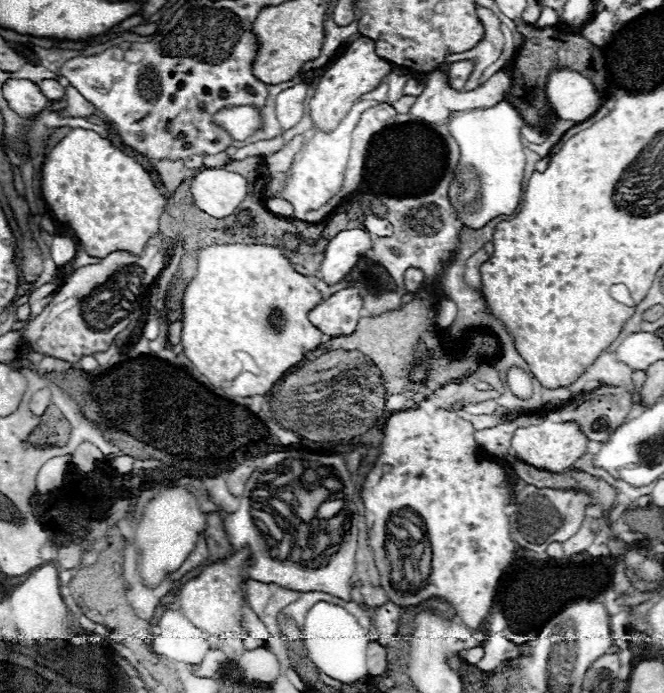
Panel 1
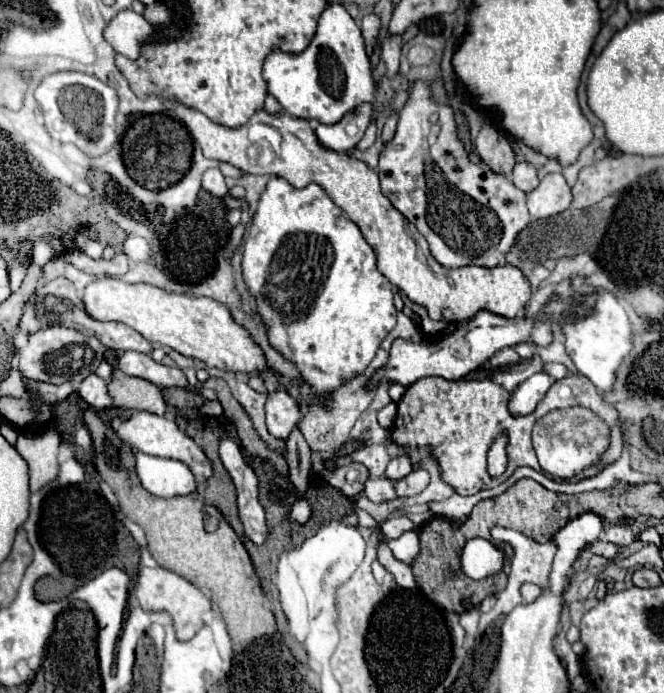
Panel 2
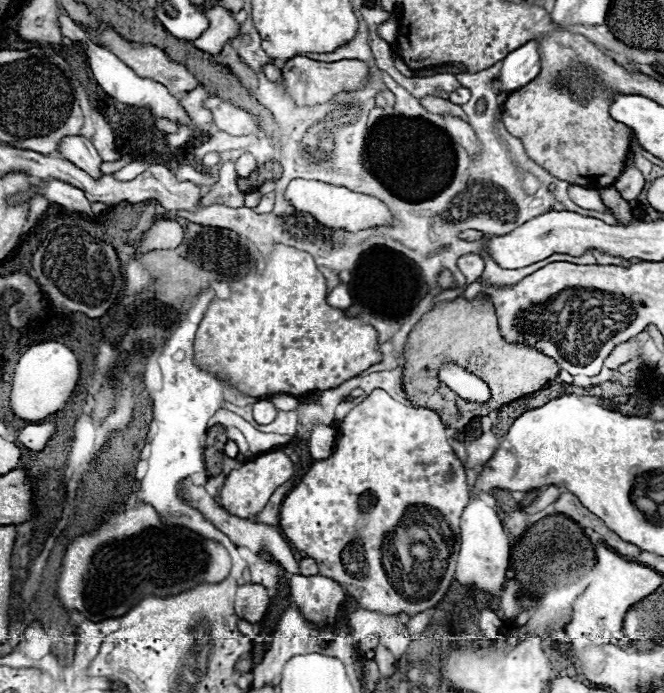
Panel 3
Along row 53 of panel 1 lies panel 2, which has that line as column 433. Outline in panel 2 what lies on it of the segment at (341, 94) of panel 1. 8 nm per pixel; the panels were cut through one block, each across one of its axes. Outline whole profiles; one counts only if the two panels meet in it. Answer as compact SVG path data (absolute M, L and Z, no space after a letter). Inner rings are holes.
M550 298L550 302L542 308L542 312L546 312L550 318L548 320L526 320L526 318L502 318L496 316L492 312L478 312L472 320L468 320L466 324L458 326L452 334L448 334L446 338L440 338L436 342L406 342L406 340L396 340L392 344L390 350L390 360L388 364L378 370L374 374L374 380L370 382L370 386L376 386L382 376L390 382L398 382L402 386L410 386L420 378L426 376L442 376L446 380L458 380L462 376L466 376L468 372L476 370L478 366L482 366L494 352L506 348L506 346L514 346L518 342L532 342L532 344L540 344L546 346L552 342L552 322L562 318L562 312L572 308L572 298Z

